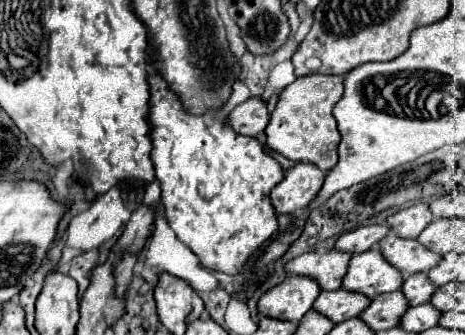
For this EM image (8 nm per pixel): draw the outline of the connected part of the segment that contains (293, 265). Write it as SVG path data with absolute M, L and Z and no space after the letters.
M309 251L285 265L289 275L307 275L313 277L321 289L339 289L341 279L345 277L345 271L349 269L349 259L353 253L345 251L327 251L327 253L317 253Z

